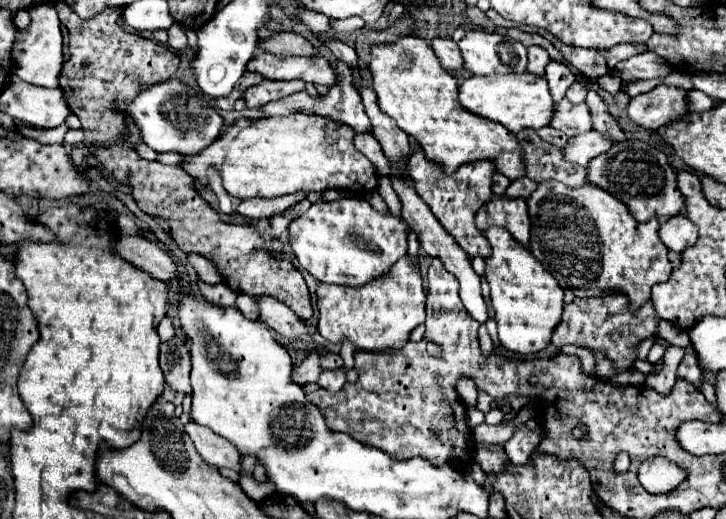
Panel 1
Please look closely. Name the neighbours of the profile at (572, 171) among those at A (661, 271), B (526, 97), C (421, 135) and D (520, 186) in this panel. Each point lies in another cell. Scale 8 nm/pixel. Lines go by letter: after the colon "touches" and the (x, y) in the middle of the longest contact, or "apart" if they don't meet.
A: touches (562, 183)
B: touches (525, 128)
C: touches (522, 152)
D: touches (531, 179)

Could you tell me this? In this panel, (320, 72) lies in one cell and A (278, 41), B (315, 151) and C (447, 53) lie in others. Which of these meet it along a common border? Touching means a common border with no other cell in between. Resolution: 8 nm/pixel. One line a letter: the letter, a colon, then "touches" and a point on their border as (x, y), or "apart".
A: touches (284, 56)
B: apart
C: apart

